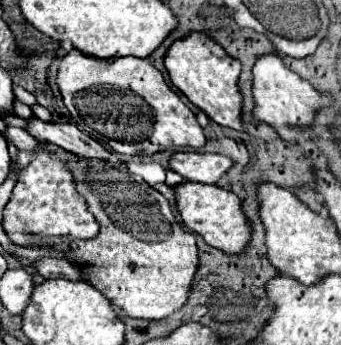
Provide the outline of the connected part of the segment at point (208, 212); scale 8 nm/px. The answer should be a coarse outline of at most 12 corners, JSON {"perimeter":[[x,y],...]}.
{"perimeter":[[181,183],[183,223],[211,247],[239,255],[251,239],[241,199]]}

